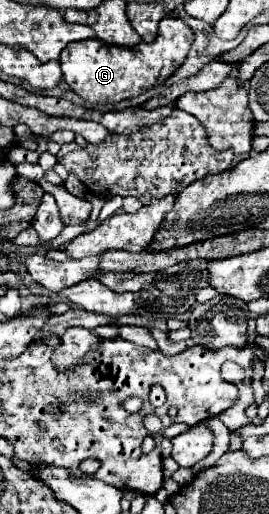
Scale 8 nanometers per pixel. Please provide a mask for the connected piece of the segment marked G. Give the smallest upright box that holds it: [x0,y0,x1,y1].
[61,18,193,104]

